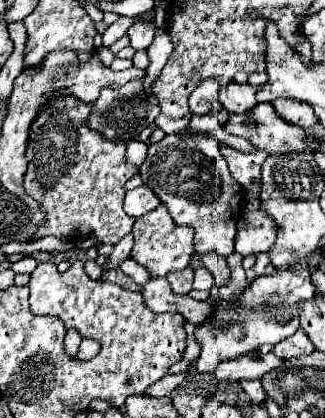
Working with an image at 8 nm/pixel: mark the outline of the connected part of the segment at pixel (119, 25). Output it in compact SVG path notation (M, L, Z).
M120 16L120 18L118 18L114 24L110 24L110 26L108 26L108 30L102 34L104 46L114 44L120 36L124 36L124 34L126 34L128 26L130 26L130 24L134 24L134 22L136 22L136 18L130 18L130 16Z

